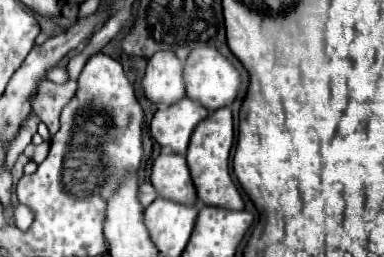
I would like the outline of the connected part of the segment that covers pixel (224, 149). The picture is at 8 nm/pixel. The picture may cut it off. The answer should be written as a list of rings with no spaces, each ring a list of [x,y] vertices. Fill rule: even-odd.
[[[223,107],[223,109],[213,111],[207,119],[203,119],[201,125],[197,125],[197,129],[191,135],[185,159],[189,165],[197,195],[205,205],[229,207],[229,209],[239,211],[239,209],[243,209],[243,199],[229,175],[231,145],[233,145],[233,117],[231,117],[231,109]]]

